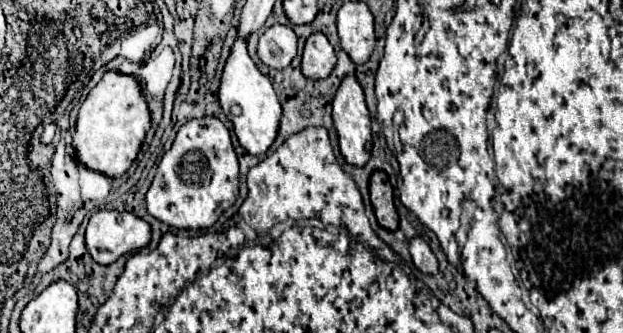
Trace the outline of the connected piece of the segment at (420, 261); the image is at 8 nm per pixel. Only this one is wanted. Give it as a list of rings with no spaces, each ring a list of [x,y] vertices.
[[[414,236],[410,240],[410,254],[412,254],[412,260],[414,260],[414,266],[424,272],[424,274],[434,274],[438,272],[438,260],[434,256],[434,252],[430,250],[428,242],[422,240],[420,236]]]

